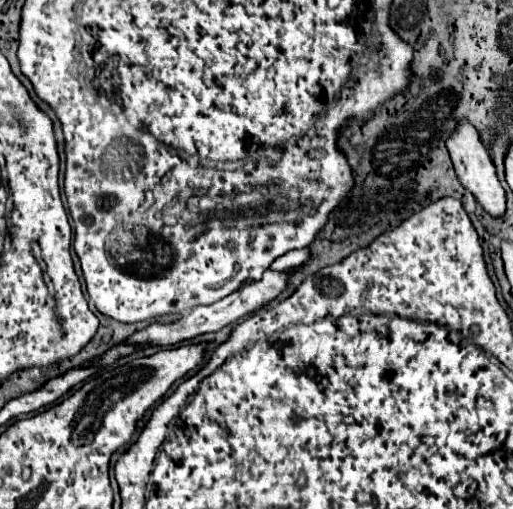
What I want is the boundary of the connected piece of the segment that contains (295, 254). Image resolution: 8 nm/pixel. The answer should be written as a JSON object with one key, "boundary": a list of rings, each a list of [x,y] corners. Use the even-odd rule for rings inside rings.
{"boundary":[[[304,247],[304,249],[292,249],[290,253],[284,253],[282,257],[278,257],[278,261],[274,261],[272,269],[274,271],[286,271],[286,269],[302,265],[308,257],[310,257],[310,249],[308,247]]]}

